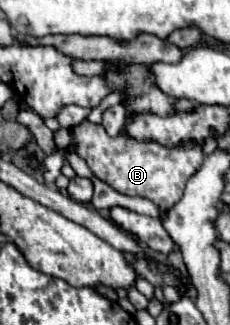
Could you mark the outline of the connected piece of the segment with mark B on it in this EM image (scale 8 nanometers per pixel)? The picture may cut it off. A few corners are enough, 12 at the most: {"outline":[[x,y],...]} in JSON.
{"outline":[[88,120],[76,154],[120,194],[180,202],[202,146],[116,138]]}

